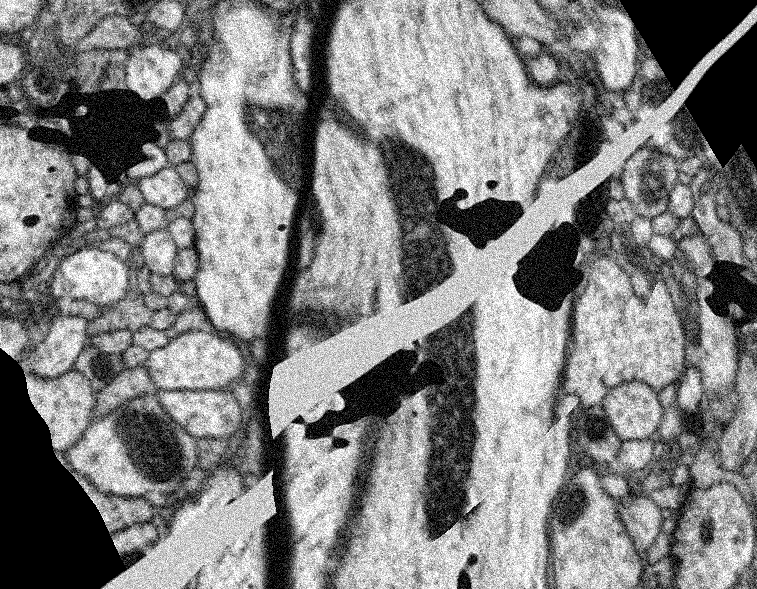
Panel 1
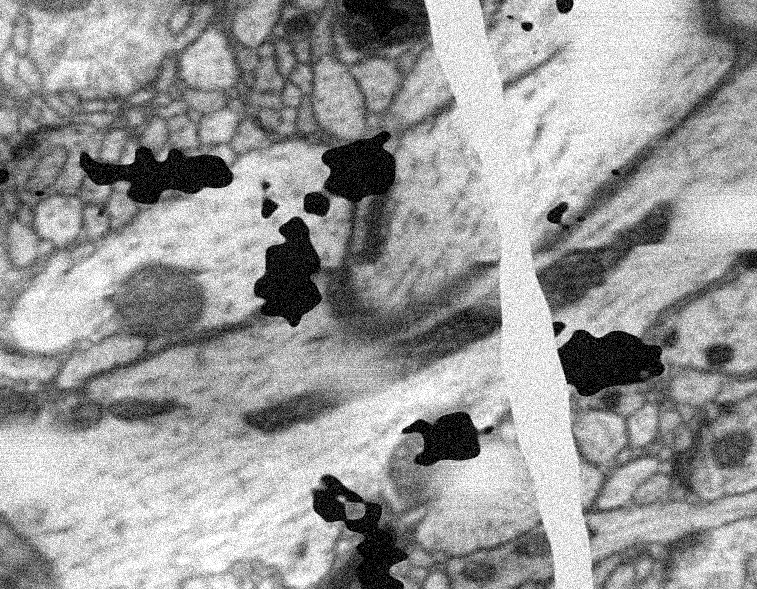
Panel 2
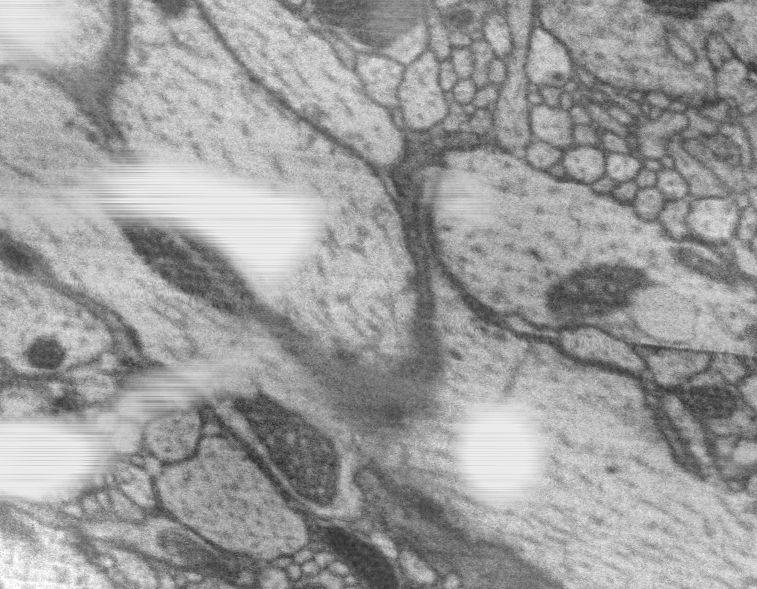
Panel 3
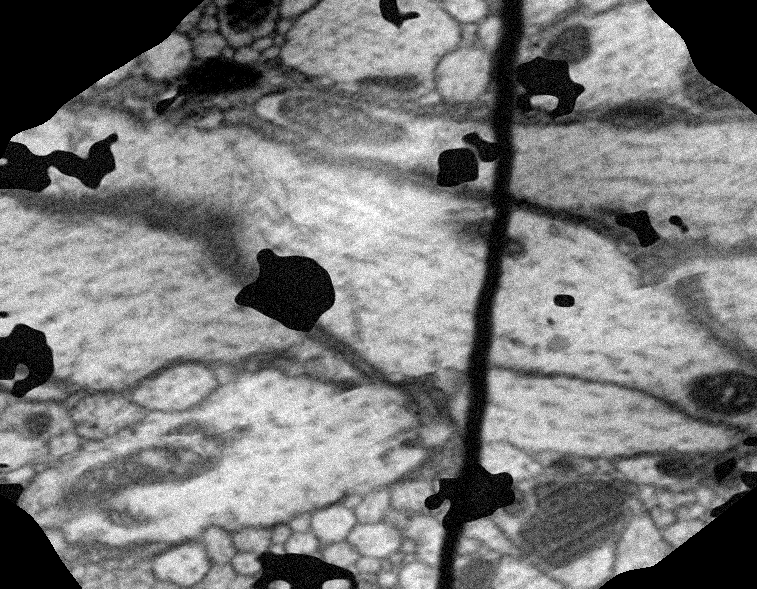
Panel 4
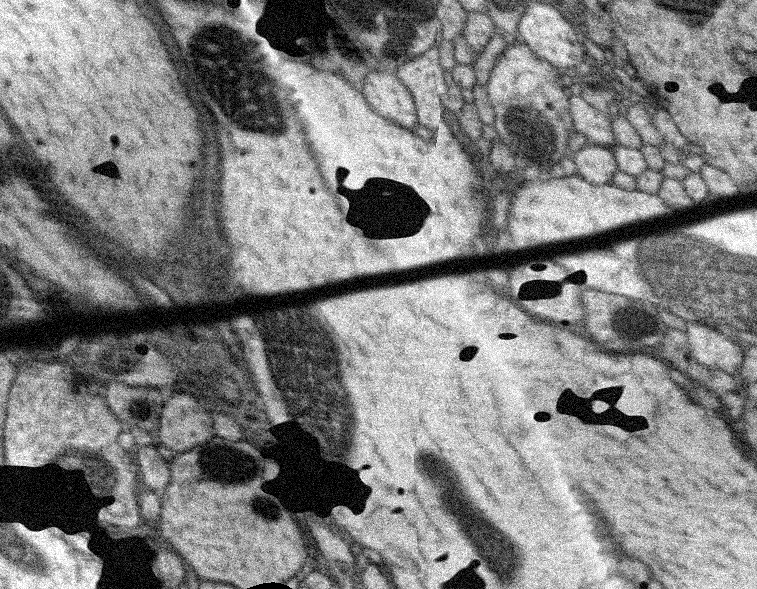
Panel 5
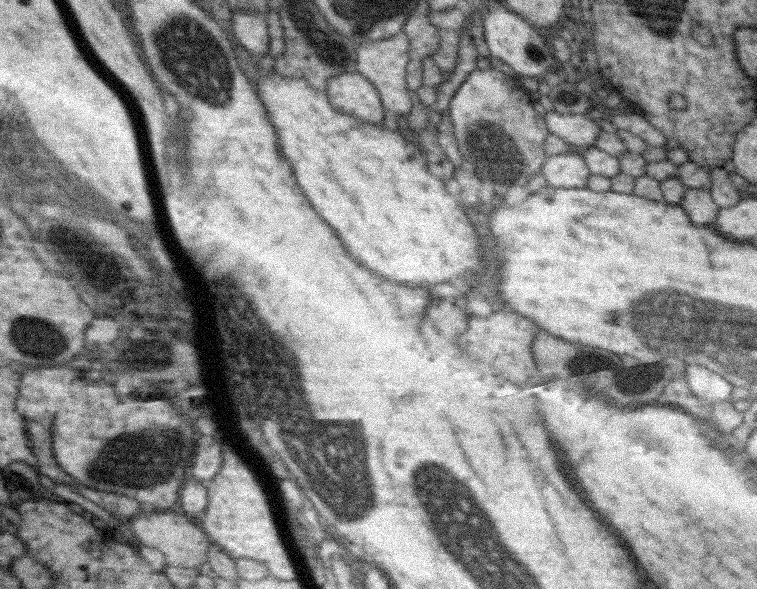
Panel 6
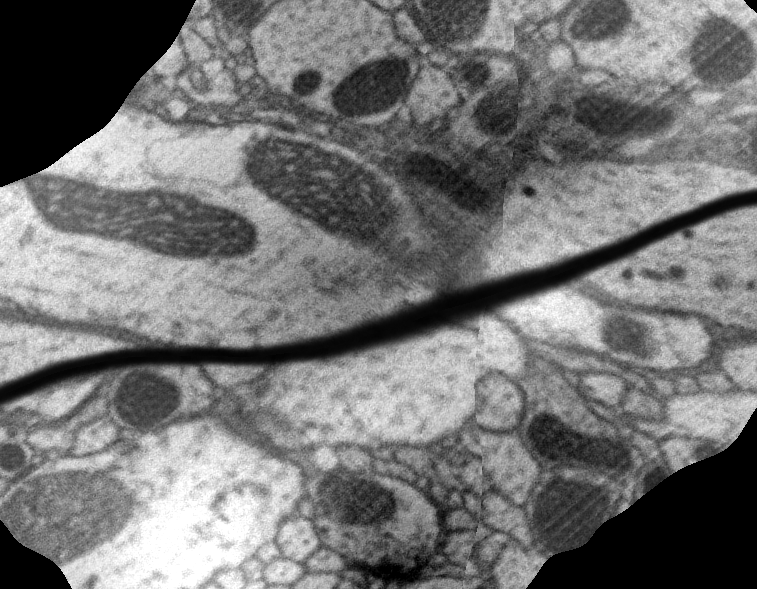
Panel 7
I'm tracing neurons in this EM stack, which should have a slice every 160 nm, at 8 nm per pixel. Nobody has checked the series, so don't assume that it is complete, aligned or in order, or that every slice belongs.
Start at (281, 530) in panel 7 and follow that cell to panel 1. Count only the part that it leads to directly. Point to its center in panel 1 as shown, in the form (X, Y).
(166, 189)

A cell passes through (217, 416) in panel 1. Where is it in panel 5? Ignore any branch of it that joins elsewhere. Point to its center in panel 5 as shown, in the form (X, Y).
(383, 92)

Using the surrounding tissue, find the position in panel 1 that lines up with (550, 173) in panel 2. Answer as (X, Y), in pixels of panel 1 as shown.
(313, 494)

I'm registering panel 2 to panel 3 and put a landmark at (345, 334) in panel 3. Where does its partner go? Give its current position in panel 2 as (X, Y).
(382, 338)

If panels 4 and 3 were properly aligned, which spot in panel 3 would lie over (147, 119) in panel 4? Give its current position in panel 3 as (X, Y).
(441, 574)

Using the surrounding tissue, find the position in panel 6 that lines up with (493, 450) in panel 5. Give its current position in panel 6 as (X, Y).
(502, 477)

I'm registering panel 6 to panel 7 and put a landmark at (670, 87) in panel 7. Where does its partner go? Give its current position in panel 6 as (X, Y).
(29, 242)

